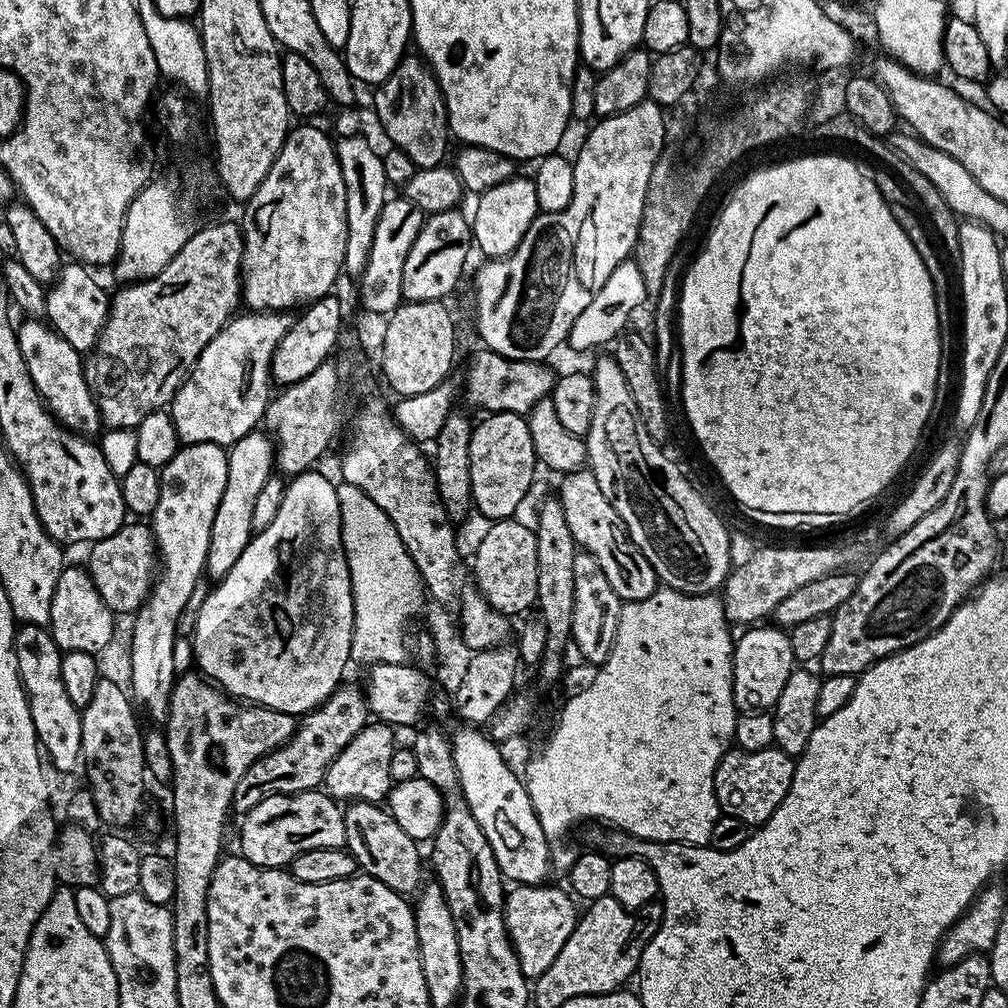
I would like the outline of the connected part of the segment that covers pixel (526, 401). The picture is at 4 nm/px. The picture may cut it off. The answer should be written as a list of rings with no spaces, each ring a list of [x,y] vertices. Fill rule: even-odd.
[[[481,349],[467,374],[466,374],[466,398],[470,405],[482,408],[485,413],[512,412],[520,415],[527,415],[528,411],[540,400],[547,399],[551,395],[551,390],[555,384],[555,373],[550,372],[545,363],[536,360],[512,360],[499,355],[488,349]]]

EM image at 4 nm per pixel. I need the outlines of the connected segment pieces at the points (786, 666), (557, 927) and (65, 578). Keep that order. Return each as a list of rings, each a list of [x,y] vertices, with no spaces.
[[[764,626],[741,631],[744,633],[738,636],[732,649],[732,697],[740,714],[768,712],[786,687],[786,678],[790,678],[792,669],[797,667],[788,632],[779,626],[760,627]]]
[[[547,883],[521,884],[513,887],[504,898],[508,937],[518,954],[522,974],[532,982],[550,970],[550,962],[554,962],[554,958],[558,958],[558,950],[566,946],[566,938],[570,938],[578,919],[577,901],[563,887],[548,887]]]
[[[65,566],[50,598],[50,618],[46,625],[48,631],[52,633],[54,642],[60,647],[61,653],[100,654],[100,651],[112,640],[112,631],[116,628],[112,620],[115,620],[114,614],[106,606],[106,602],[102,602],[102,594],[98,594],[87,567]]]

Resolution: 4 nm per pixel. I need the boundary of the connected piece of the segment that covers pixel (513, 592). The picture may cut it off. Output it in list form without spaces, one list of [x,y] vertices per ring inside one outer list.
[[[519,519],[497,520],[487,525],[484,537],[476,548],[476,561],[470,564],[474,583],[486,602],[503,616],[515,618],[535,605],[538,594],[538,546],[531,527],[519,524]]]

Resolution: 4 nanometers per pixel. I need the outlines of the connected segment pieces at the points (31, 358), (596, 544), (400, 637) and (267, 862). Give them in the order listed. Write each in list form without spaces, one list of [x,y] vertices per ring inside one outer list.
[[[24,318],[21,321],[21,324],[19,321],[18,327],[16,328],[18,350],[22,350],[22,362],[26,362],[26,370],[30,370],[30,382],[34,382],[34,386],[38,390],[41,400],[44,401],[44,405],[47,406],[49,412],[68,431],[75,432],[85,438],[95,437],[101,431],[102,421],[98,406],[90,394],[90,386],[86,386],[84,360],[82,359],[81,352],[74,350],[74,346],[70,346],[70,342],[66,342],[66,338],[62,338],[58,333],[53,331],[43,319]]]
[[[585,466],[577,472],[569,472],[563,477],[560,484],[558,498],[564,507],[566,522],[570,526],[570,534],[574,534],[577,545],[590,555],[602,566],[602,574],[606,574],[606,582],[618,594],[621,602],[629,600],[645,600],[654,594],[658,587],[654,566],[638,550],[638,546],[630,537],[618,510],[610,506],[606,494],[602,494],[602,486],[594,478],[592,469]]]
[[[341,483],[337,487],[340,503],[340,521],[342,522],[342,542],[344,553],[348,559],[348,569],[352,579],[352,601],[354,602],[354,626],[352,627],[352,660],[355,663],[371,666],[373,664],[403,664],[409,659],[410,644],[404,641],[404,631],[408,623],[424,608],[426,589],[420,579],[418,570],[406,550],[402,546],[402,538],[398,538],[398,530],[394,530],[394,522],[362,494],[354,486]]]
[[[324,790],[299,792],[285,796],[266,796],[249,812],[243,813],[241,820],[244,821],[240,824],[239,855],[246,857],[250,862],[254,862],[259,868],[284,868],[291,865],[295,856],[306,850],[345,847],[344,813],[341,805]]]

